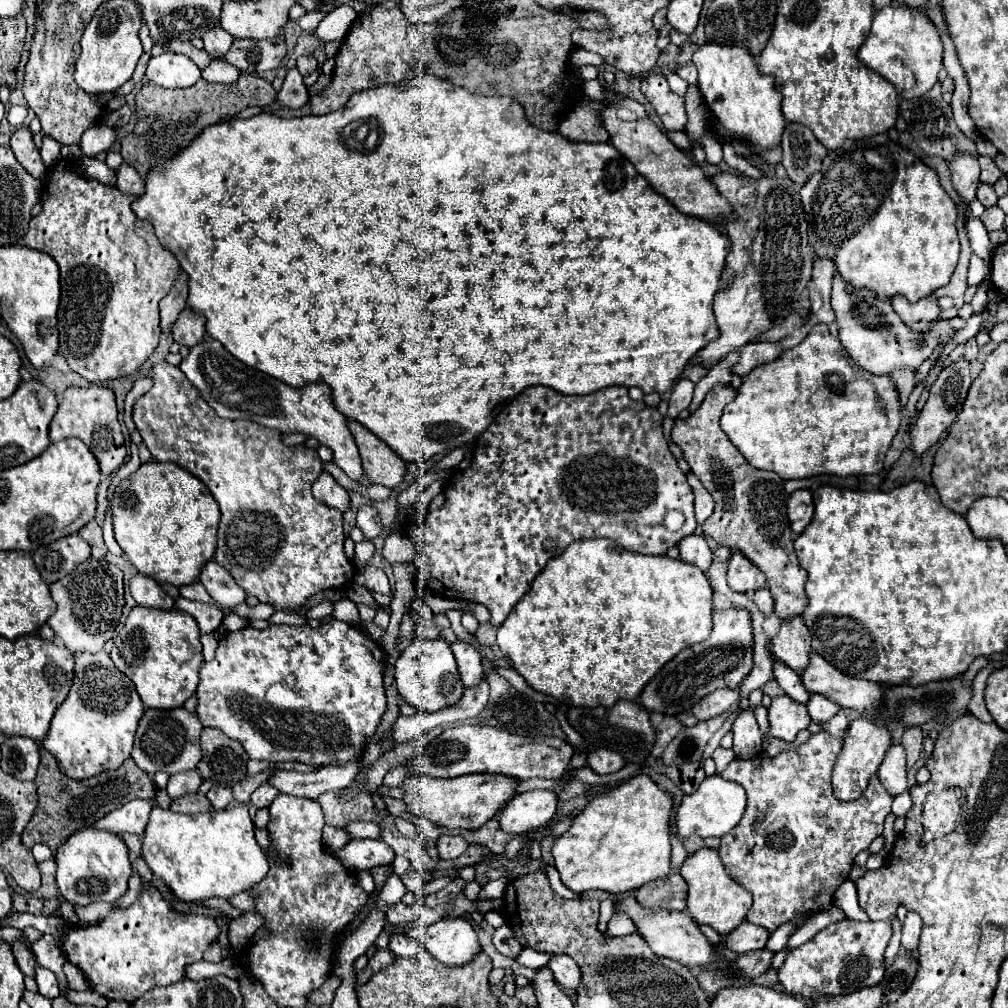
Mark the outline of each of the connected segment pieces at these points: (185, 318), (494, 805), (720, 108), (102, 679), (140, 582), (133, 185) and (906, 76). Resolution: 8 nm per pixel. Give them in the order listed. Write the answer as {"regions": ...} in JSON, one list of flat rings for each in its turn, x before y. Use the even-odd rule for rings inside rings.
{"regions":[[[186,306,172,326,172,336,180,346,192,348,192,344,198,344,206,336,204,324,206,324,206,318,194,312,190,306]],[[416,774,406,778,400,788,404,790,402,802,412,810,412,814,426,818,438,826,476,830,494,818,500,808,514,796,518,780,508,780,508,776,480,776,468,774,458,778,432,778,426,774]],[[708,40,694,52,692,62,698,68,698,88,708,108,726,130,740,136,742,144,764,148,782,140,784,114,780,110,780,92,774,88,774,76,758,72,754,56,746,46,730,46]],[[106,652,76,654,74,684,54,712,50,730,42,746,56,758,62,774,74,780,92,778,108,768,118,768,130,758,136,726,144,714,144,704,128,676,124,676]],[[136,574,130,580,130,594,132,598,146,608,158,608,158,610,170,610,174,606,174,600,162,590,162,586,144,574]],[[122,164,117,170,116,187,125,194,140,196,144,194,144,178,136,172,134,166]],[[886,6,876,12,872,30,858,50,858,58,894,84,900,98,918,98,928,92,942,68,942,42,932,22,918,10,906,6]]]}

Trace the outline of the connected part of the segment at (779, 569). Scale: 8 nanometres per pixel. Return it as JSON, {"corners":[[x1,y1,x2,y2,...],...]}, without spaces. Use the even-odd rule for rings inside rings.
{"corners":[[716,386,696,412,692,412,686,420,676,420,672,440,682,450,690,470,716,500,714,514,702,524,704,534,714,542,728,546,730,550,740,550,756,566,760,566,776,602,774,614,784,622,794,616,804,616,808,606,804,592,806,570,798,564,792,546,792,530,786,516,784,480,776,476,776,472,752,468,744,456,736,452,736,446,720,428,722,410,734,400,734,394,736,390,730,386]]}

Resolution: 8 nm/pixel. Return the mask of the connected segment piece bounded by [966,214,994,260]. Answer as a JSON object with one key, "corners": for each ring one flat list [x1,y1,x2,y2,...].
{"corners":[[968,214,966,230,968,230,970,244,972,244,972,252,978,254,984,260,990,260,992,254,994,254,994,246,992,246,990,238,988,238,988,232,986,232,984,224,978,218,974,218,972,214]]}

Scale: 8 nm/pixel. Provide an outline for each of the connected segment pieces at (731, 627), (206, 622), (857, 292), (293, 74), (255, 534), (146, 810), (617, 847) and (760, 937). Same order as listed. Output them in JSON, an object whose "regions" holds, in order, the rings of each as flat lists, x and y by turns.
{"regions":[[[728,606,726,610,712,612,714,628,704,644,694,644,684,652,676,654,644,688,640,694,640,704,650,712,662,712,666,716,676,716,678,712,692,710,692,704,714,692,718,688,736,690,746,674,752,670,754,656,754,632,752,618,746,608]],[[178,598,176,600,176,608,188,612,198,622,198,628,200,628,202,634,214,632,220,626,222,618,224,618,224,612,220,612,216,606,210,606,210,604,204,604,204,602,186,600,186,598]],[[834,272,832,280,832,308,836,312,838,336,842,346,848,350,852,360,860,364,860,368,878,376,890,374,894,368,900,366,918,368,924,360,930,358,938,344,946,346,954,334,954,328,948,324,948,320,938,322,930,334,916,334,908,330,906,324,902,324,902,320,892,310,892,304,888,300,880,300,868,288,854,288,838,272]],[[290,68,276,100,280,100,288,108,302,108,308,102,308,98,310,94,302,82,302,74,296,68]],[[160,360,152,366,152,388,140,396,136,402,134,402,134,410,132,410,132,420,138,428,138,432,142,434,142,440,144,444,148,446,150,454,154,456,154,460,158,462,176,462,178,466,190,470,196,478,200,478,208,490,212,492,212,496,216,498,218,506,220,506,220,512,222,512,222,518,220,518,220,526,218,526,218,548,216,548,216,564,220,564,222,568,226,568,232,578,236,580,236,584,248,594,248,596,256,596,262,604,270,604,272,608,276,610,284,610,284,612,294,612,298,610,310,596,314,596,316,592,320,590,326,590,326,588,344,588,352,582,354,574,356,574,356,568,354,564,346,558,344,554,344,532,342,532,342,514,340,510,336,508,328,508,320,502,314,500,312,492,310,492,310,486,312,482,322,474,322,460,318,458,318,452,306,444,298,444,298,446,286,446,282,442,282,432,280,430,268,430,260,424,254,424,252,420,224,420,216,414,212,414,212,410,208,408,208,404,202,400,200,392,196,390,196,386,184,376,184,372,178,368,178,366,172,366,168,364,166,360]],[[130,800,124,806,112,810,108,816,104,816,100,822,94,824,94,828,102,828,114,834,142,834,148,818,150,818,152,804,148,800]],[[638,774,620,786,596,796,588,806,572,820,568,832,558,836,552,844,554,866,560,872,560,880,572,892,588,890,608,890,612,894,622,894,628,890,638,890,650,880,668,876,670,868,670,810,672,798,662,792,646,774]],[[742,922,738,928,734,928,728,936,726,936,726,946,736,952,750,952,750,950,760,950,766,946,768,940,768,932,764,932,764,928,756,928,756,924,748,924]]]}

